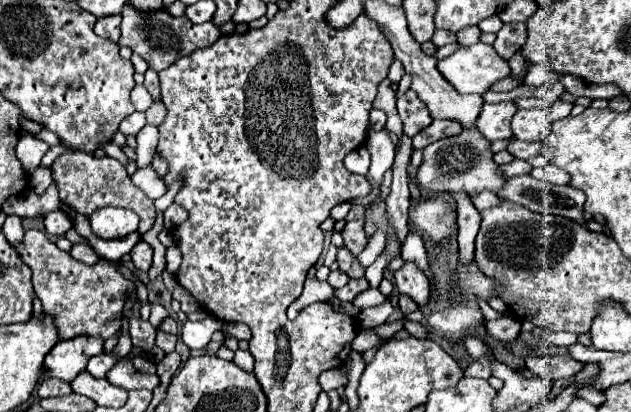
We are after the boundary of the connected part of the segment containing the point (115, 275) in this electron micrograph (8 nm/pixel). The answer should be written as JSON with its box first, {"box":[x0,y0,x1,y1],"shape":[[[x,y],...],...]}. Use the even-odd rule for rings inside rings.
{"box":[21,230,137,340],"shape":[[[41,230],[25,232],[25,248],[21,256],[33,270],[35,294],[43,302],[45,312],[53,318],[61,340],[71,340],[75,336],[99,336],[109,340],[121,332],[123,308],[131,292],[137,290],[137,284],[119,272],[117,262],[99,260],[93,266],[83,264],[69,252],[59,250],[57,244]]]}

